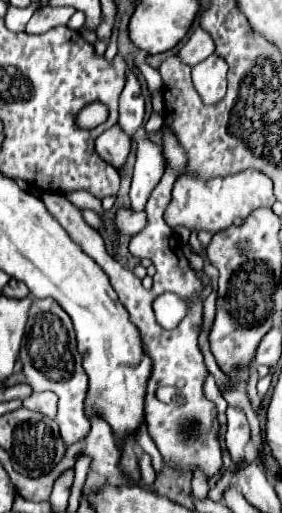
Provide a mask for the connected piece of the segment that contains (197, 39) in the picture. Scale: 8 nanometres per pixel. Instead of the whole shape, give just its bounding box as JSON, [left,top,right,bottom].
[176,27,214,65]

